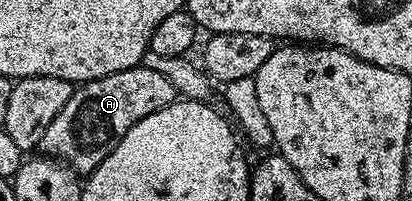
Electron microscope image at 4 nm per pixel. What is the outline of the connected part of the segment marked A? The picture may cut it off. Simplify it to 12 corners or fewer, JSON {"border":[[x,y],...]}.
{"border":[[137,67],[83,82],[42,149],[96,170],[146,115],[178,100]]}

